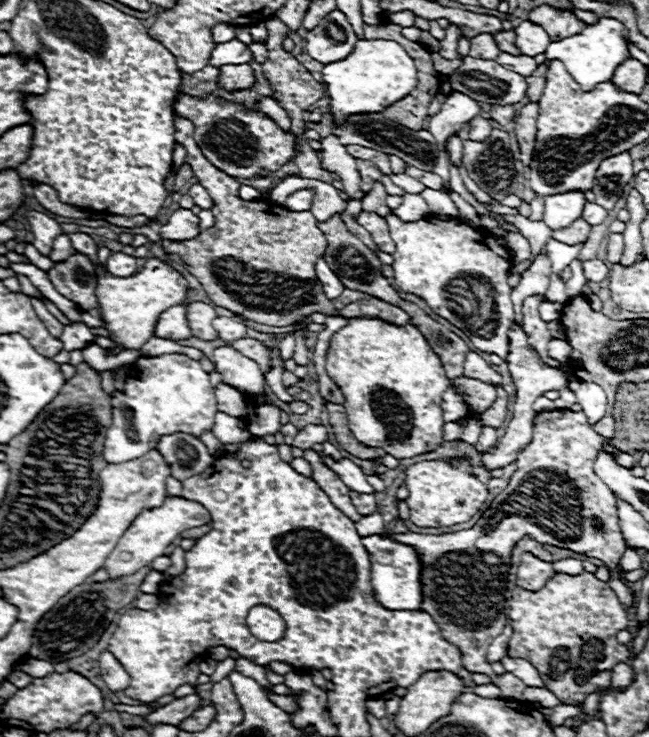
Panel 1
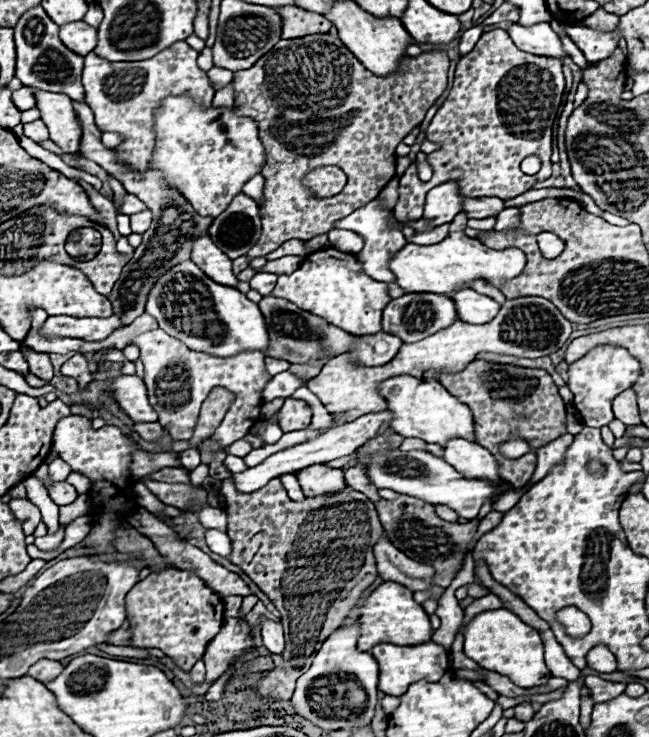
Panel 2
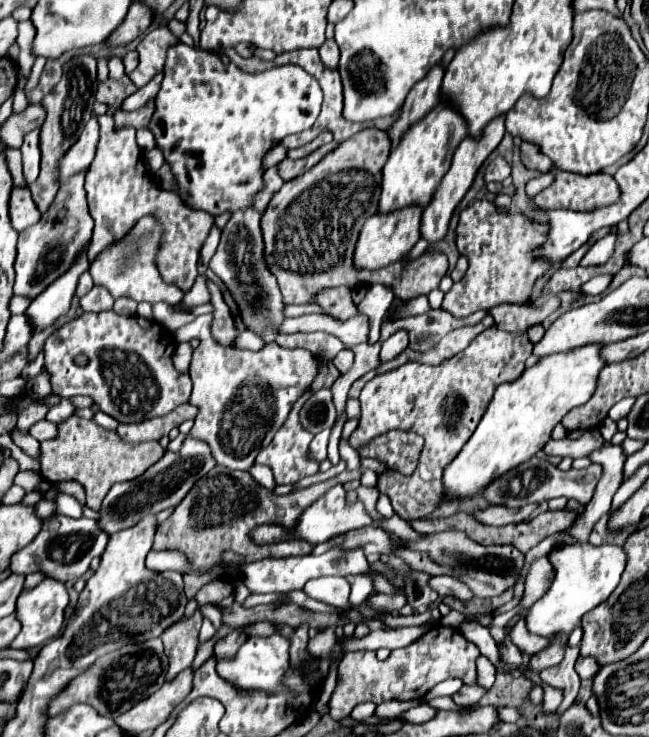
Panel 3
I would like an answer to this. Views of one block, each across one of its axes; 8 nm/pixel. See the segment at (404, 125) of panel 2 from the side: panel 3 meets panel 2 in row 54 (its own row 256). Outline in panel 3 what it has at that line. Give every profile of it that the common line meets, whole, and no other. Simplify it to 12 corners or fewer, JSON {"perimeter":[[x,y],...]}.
{"perimeter":[[368,128],[262,214],[284,304],[326,288],[436,290],[442,252],[358,270],[390,136]]}

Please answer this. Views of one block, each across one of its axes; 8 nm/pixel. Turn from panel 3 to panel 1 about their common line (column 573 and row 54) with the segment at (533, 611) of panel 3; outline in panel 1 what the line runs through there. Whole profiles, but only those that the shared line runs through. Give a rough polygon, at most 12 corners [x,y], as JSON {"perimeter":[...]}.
{"perimeter":[[600,18],[580,34],[552,42],[584,90],[608,82],[630,58],[630,32]]}

